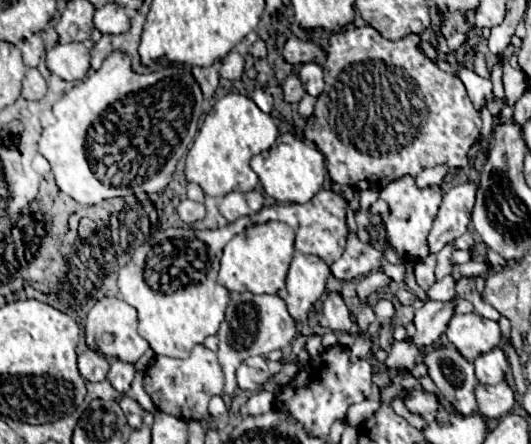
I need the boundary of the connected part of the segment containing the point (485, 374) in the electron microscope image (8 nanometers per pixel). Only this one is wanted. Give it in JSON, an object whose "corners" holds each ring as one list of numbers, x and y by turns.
{"corners":[[493,348,487,354,481,354,475,360,475,376,481,384,495,386,505,378,505,372,509,370,509,362,501,348]]}

